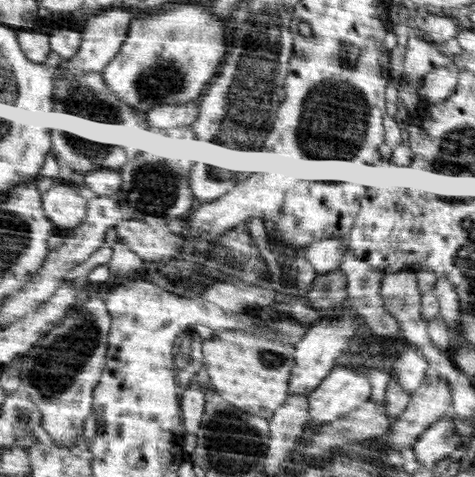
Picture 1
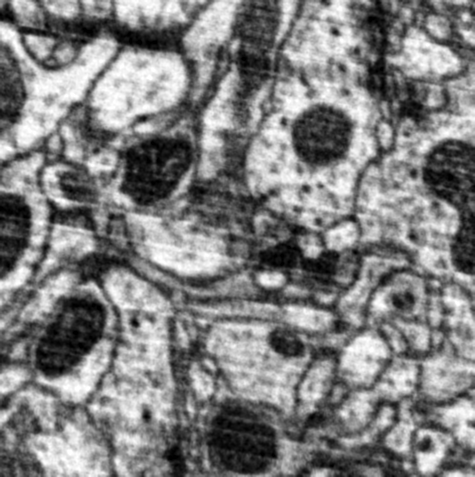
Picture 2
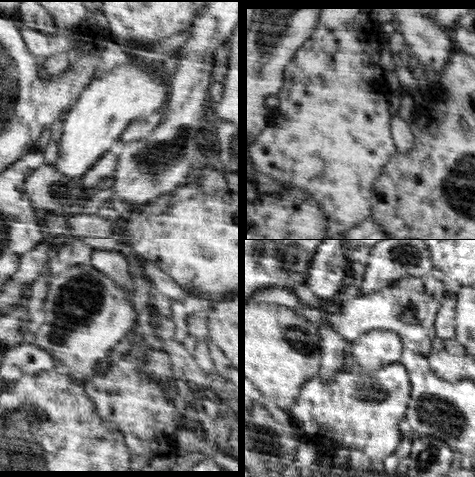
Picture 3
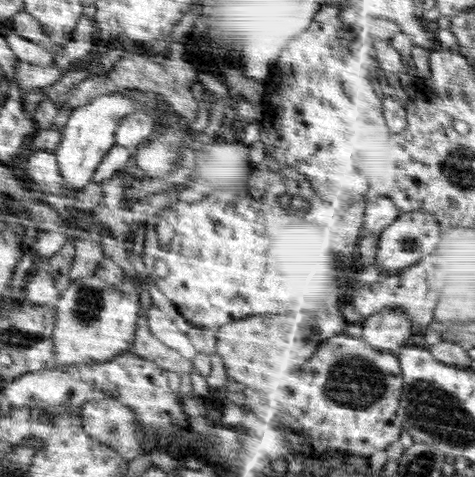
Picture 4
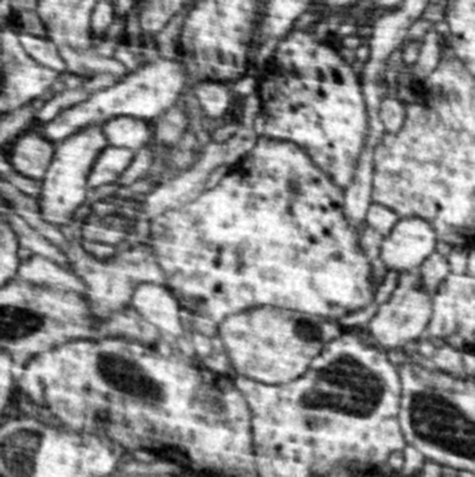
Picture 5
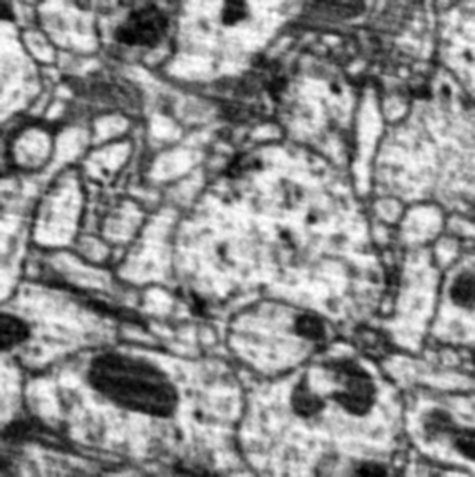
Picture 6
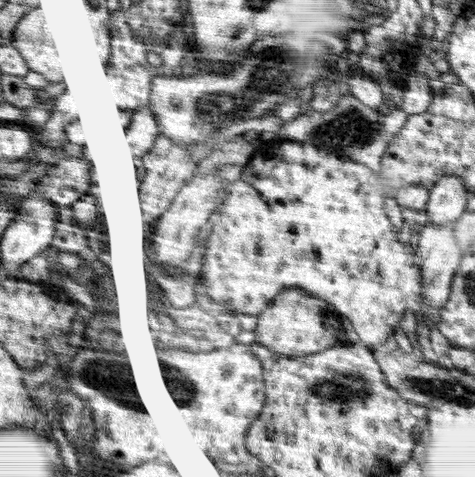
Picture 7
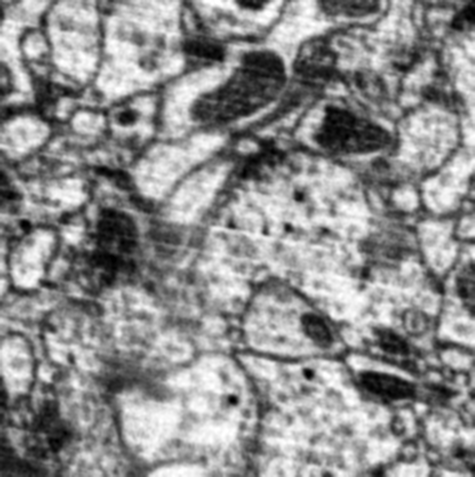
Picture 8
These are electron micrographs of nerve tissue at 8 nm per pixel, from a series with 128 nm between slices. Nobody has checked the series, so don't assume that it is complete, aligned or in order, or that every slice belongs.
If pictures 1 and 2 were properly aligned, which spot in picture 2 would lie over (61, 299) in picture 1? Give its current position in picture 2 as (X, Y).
(58, 292)

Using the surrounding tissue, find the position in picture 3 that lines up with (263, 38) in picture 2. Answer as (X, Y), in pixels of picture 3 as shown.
(273, 53)

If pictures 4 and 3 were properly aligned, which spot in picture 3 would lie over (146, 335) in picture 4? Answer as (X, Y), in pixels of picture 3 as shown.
(144, 313)

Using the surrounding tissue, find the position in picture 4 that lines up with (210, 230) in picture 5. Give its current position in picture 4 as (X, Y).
(208, 238)

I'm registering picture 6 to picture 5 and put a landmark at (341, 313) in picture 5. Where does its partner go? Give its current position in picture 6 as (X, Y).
(338, 310)

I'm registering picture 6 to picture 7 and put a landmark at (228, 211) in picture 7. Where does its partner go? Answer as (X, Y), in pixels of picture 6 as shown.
(215, 211)

